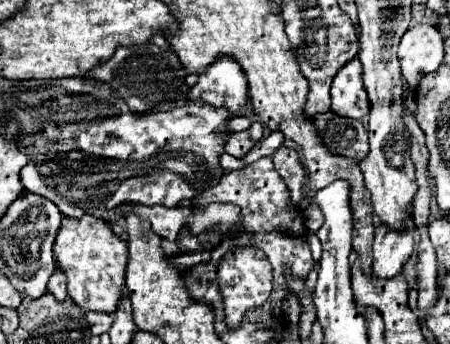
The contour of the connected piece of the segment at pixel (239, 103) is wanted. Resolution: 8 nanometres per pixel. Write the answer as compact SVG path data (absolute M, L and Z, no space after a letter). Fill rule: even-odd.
M218 59L198 77L200 81L190 89L190 97L194 95L194 99L202 99L214 109L228 109L233 117L242 115L248 101L248 83L234 59Z

